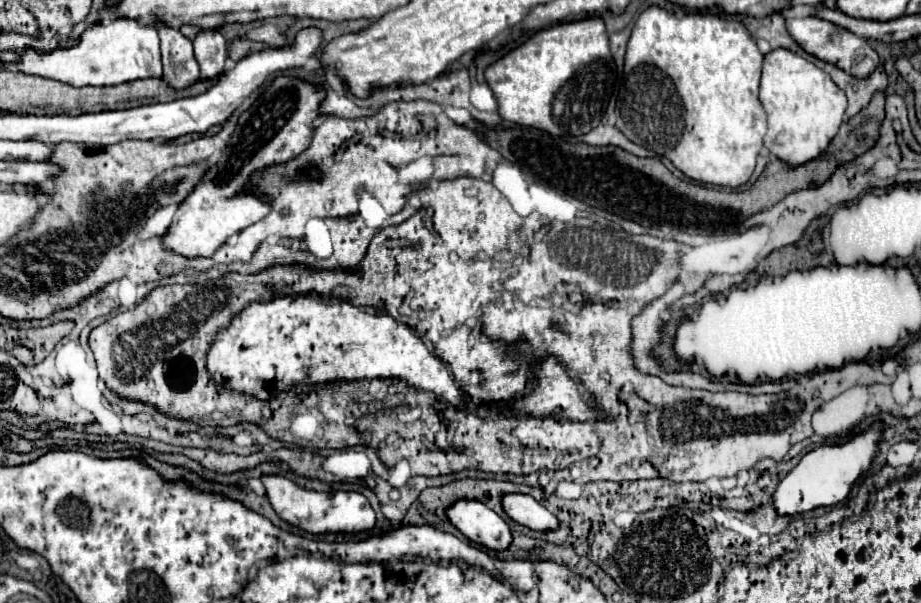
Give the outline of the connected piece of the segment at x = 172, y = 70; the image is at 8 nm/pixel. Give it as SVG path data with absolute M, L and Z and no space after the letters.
M155 22L153 24L161 38L161 54L163 54L163 80L173 88L181 90L195 80L199 80L199 64L193 56L193 44L181 30L171 28L169 24Z

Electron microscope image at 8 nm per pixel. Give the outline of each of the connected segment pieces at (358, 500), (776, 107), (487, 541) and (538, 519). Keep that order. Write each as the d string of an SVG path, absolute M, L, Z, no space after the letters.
M263 474L261 482L265 486L267 498L277 512L277 516L305 532L311 534L329 534L329 532L365 532L375 526L375 512L369 506L367 498L359 492L315 492L297 486L287 476Z
M775 48L765 54L759 100L767 112L765 148L787 166L817 158L839 132L847 108L847 96L831 76L787 48Z
M457 500L447 508L447 518L475 544L493 550L505 550L511 544L509 526L479 500Z
M507 494L503 496L501 504L505 514L517 524L541 532L557 528L557 518L529 494Z

